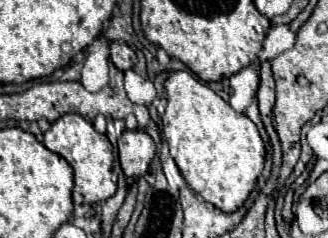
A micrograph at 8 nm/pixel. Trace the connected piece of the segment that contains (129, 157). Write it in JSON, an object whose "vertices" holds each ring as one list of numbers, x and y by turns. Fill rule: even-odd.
{"vertices":[[125,130,119,138,119,162,125,176,141,178,155,156,155,142,143,130]]}

